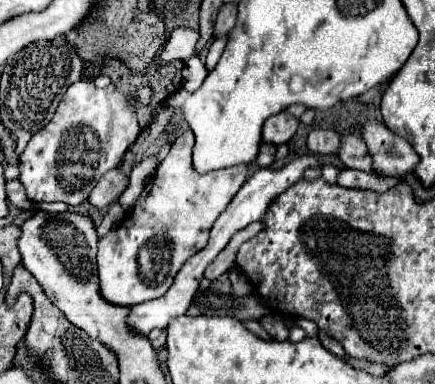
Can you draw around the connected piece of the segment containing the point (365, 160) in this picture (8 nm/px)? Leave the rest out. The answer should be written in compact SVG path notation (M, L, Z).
M344 135L342 137L342 145L338 149L338 157L340 157L344 167L360 169L360 171L366 171L366 173L374 173L380 179L388 179L386 175L380 175L378 171L374 171L370 153L366 151L366 143L358 135Z

